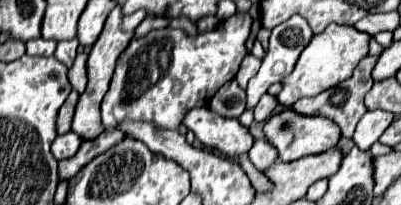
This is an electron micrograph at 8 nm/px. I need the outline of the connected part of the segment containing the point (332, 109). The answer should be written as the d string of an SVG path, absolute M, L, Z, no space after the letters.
M367 55L365 59L359 61L359 65L355 67L353 75L351 75L347 81L343 81L343 83L339 83L339 85L335 85L335 87L331 87L331 89L327 89L327 91L323 91L323 93L319 93L317 97L299 99L299 101L293 105L293 109L295 109L297 113L303 113L303 115L321 115L321 117L327 117L327 119L331 119L331 121L335 121L335 123L339 125L343 137L353 137L355 125L357 125L359 119L367 113L363 99L365 99L365 93L367 93L367 91L371 89L371 85L373 85L371 69L373 69L375 61L377 61L377 57Z

